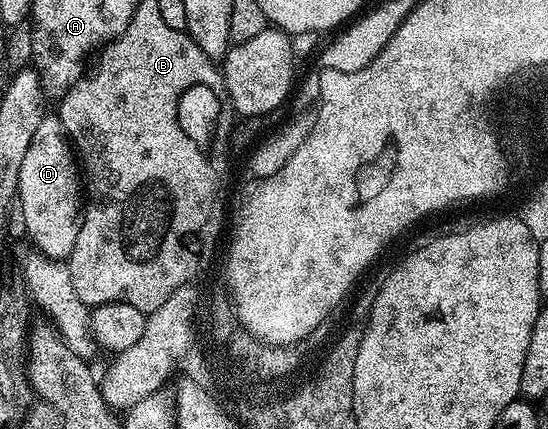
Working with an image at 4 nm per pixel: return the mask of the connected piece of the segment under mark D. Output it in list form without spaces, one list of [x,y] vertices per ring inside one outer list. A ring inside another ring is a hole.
[[[45,117],[41,125],[37,125],[37,133],[33,133],[33,141],[29,141],[29,149],[25,149],[25,158],[21,161],[17,207],[23,210],[22,230],[27,230],[28,237],[35,242],[34,248],[43,255],[66,260],[73,253],[73,245],[77,245],[84,206],[81,171],[63,130],[63,122],[58,117]]]

